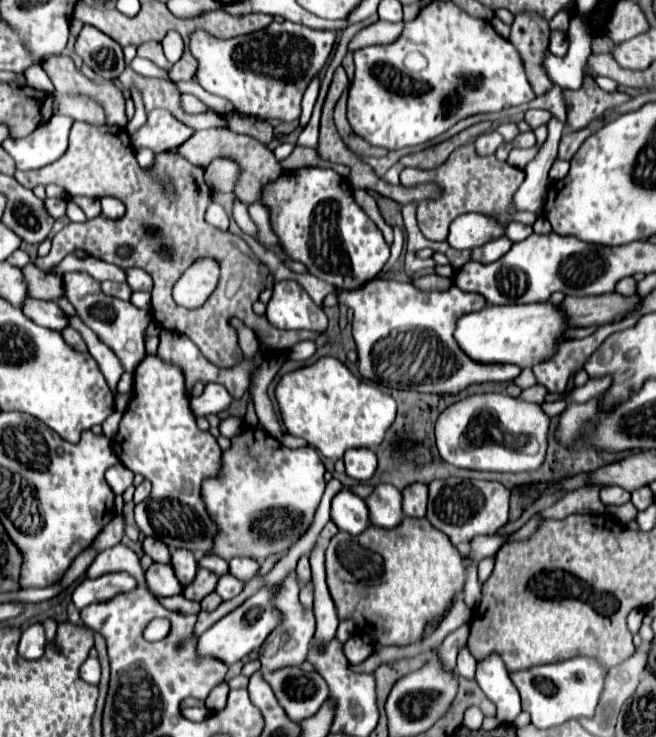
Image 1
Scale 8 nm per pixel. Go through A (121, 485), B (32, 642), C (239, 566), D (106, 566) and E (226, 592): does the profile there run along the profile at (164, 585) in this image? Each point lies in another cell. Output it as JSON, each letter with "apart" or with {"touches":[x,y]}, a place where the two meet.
{"A":"apart","B":"apart","C":"apart","D":{"touches":[145,578]},"E":"apart"}

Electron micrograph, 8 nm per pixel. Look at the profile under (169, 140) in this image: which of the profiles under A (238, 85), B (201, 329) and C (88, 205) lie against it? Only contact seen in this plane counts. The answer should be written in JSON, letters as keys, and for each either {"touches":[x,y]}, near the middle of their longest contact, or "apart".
{"A":"apart","B":{"touches":[130,142]},"C":"apart"}

